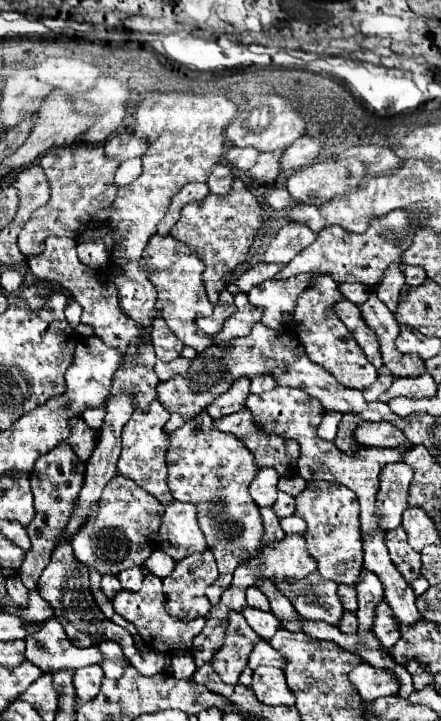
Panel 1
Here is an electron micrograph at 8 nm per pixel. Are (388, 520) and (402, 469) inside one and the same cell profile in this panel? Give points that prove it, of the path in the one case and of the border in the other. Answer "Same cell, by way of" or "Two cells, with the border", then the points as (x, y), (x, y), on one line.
Same cell, by way of (394, 517)

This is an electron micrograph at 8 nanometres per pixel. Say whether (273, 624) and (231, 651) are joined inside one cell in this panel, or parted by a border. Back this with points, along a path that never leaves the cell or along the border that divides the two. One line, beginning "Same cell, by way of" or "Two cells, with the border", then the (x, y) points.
Two cells, with the border (242, 613), (243, 619), (246, 619), (250, 628), (261, 639)

